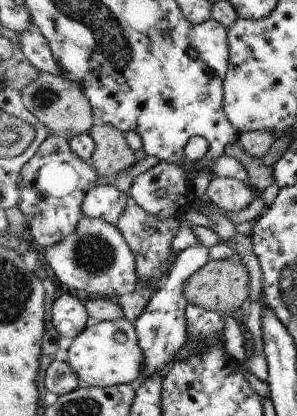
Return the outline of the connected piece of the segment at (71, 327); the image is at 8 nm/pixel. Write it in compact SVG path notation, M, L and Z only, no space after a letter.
M68 293L63 294L54 302L53 323L61 337L79 337L90 325L88 304Z

